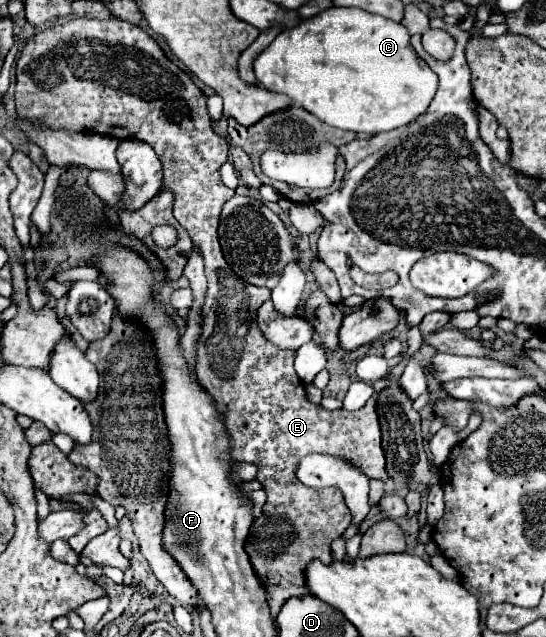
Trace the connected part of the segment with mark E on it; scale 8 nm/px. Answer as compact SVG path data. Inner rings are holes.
M74 18L62 24L54 24L36 32L20 52L16 62L16 110L20 116L28 116L28 120L44 120L48 128L54 130L70 130L70 132L98 132L118 140L136 138L150 144L162 162L164 178L160 190L168 190L174 194L172 212L174 218L188 230L194 244L204 258L206 278L208 278L208 294L204 304L204 324L202 324L202 340L198 342L198 382L210 394L216 404L218 416L230 434L230 458L234 462L256 464L258 474L256 480L262 484L266 492L264 514L252 522L250 534L246 540L246 554L250 564L266 588L266 600L272 612L272 618L278 616L284 602L292 596L308 594L304 570L312 560L322 560L330 564L334 558L330 548L322 548L322 532L338 532L338 536L350 526L350 512L346 510L341 491L334 487L314 490L306 488L296 478L298 460L306 454L332 454L338 456L356 468L360 468L368 478L376 478L370 482L368 502L378 506L384 496L384 484L388 480L384 470L384 452L380 446L380 424L378 424L378 400L372 396L364 408L356 412L338 410L328 412L322 406L308 402L304 382L298 378L294 370L294 352L286 352L276 348L272 342L260 334L256 312L262 302L270 298L270 290L256 288L246 284L238 276L232 274L232 268L226 264L220 242L218 242L218 220L222 204L234 196L234 190L226 188L220 180L220 166L228 160L228 144L224 138L216 136L210 126L210 116L206 110L206 96L196 88L190 76L180 70L174 62L170 62L162 48L150 38L144 30L120 22L118 18L108 20L86 20Z

